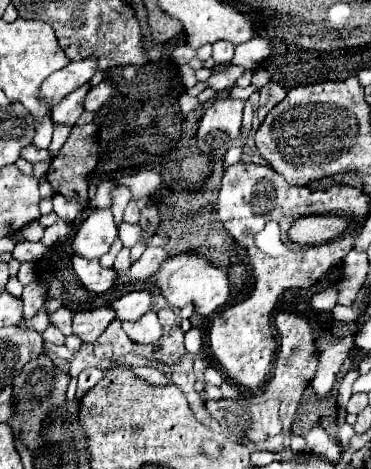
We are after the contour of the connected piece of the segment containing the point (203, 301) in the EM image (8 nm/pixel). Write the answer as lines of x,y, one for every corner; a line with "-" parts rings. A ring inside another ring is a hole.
178,255
172,259
166,259
160,267
160,271
154,275
154,283
160,287
162,295
172,307
184,307
188,303
194,305
194,313
208,317
216,313
220,307
224,307
230,299
230,283
224,271
210,265
204,257
198,255

